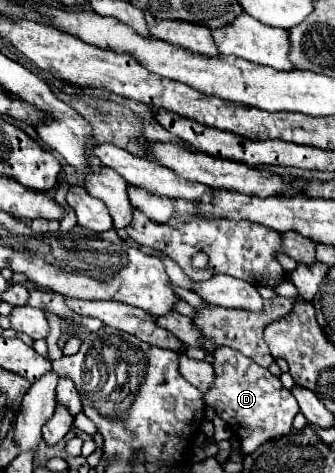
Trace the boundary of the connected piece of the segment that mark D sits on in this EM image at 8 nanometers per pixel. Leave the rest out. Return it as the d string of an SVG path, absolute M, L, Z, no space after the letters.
M218 348L214 352L214 372L216 382L204 398L206 404L212 406L222 420L226 420L232 434L240 438L240 456L248 456L262 442L280 438L292 430L292 420L300 412L298 402L294 402L290 390L286 390L280 378L272 376L268 368L258 366L254 360L238 354L238 350Z

